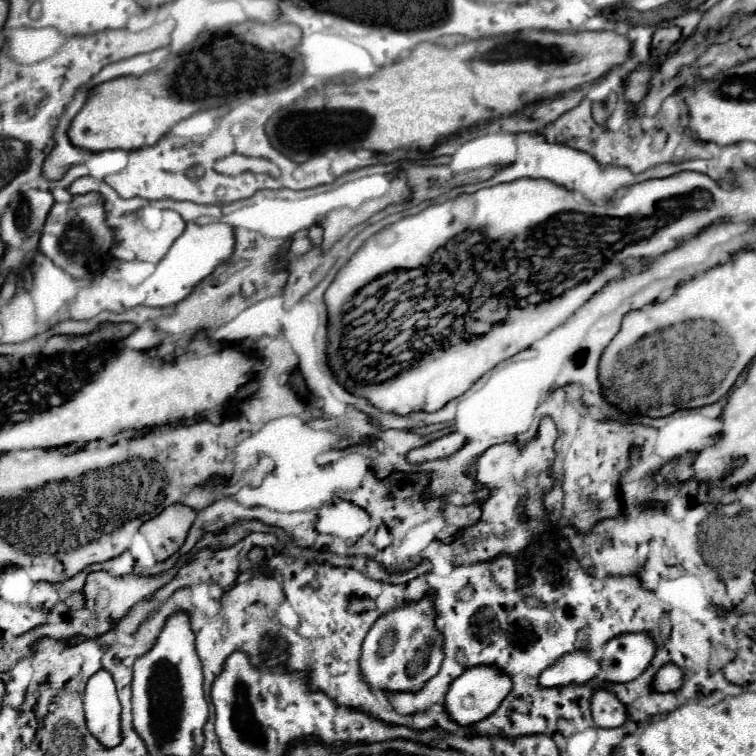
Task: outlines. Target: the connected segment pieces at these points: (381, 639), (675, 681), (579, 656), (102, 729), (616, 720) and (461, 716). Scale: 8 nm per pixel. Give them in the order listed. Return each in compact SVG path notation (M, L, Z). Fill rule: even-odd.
M432 594L420 602L412 602L396 612L388 612L376 620L362 644L360 676L374 690L386 692L418 692L440 672L442 642L440 630L434 624Z
M666 664L654 678L652 688L656 688L658 692L676 692L682 686L684 674L680 672L680 668L676 668L674 664Z
M570 652L546 668L538 682L542 688L562 688L568 684L586 684L600 672L600 664L588 652Z
M96 672L84 692L86 726L90 734L106 748L114 748L122 742L120 732L120 702L116 696L114 680L108 672Z
M598 690L596 696L592 696L592 716L596 726L616 728L626 722L626 708L612 692Z
M492 666L468 668L468 672L458 676L450 684L450 690L444 696L444 712L450 716L450 720L454 720L460 726L476 724L476 722L484 720L486 716L490 716L500 706L500 702L510 692L510 688L512 688L512 680L498 668L492 668ZM446 698L448 698L448 702L446 702Z

